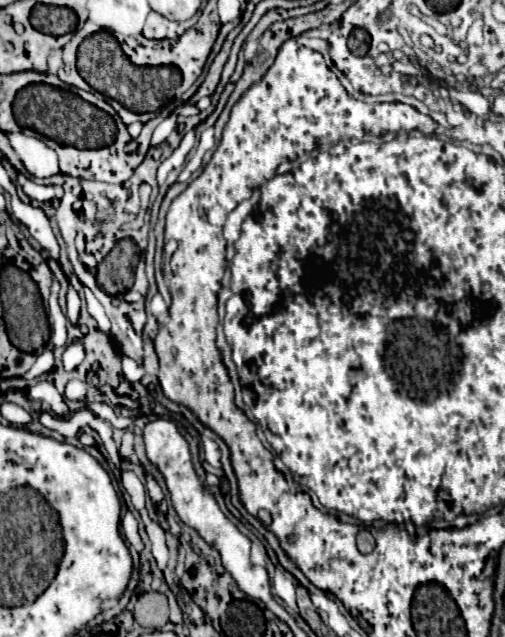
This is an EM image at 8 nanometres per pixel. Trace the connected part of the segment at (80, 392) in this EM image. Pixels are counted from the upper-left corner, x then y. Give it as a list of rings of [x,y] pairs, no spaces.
[[[70,381],[68,385],[66,385],[66,393],[64,393],[68,399],[72,399],[72,401],[82,401],[84,405],[88,405],[90,401],[86,399],[86,383],[82,383],[82,381]]]

